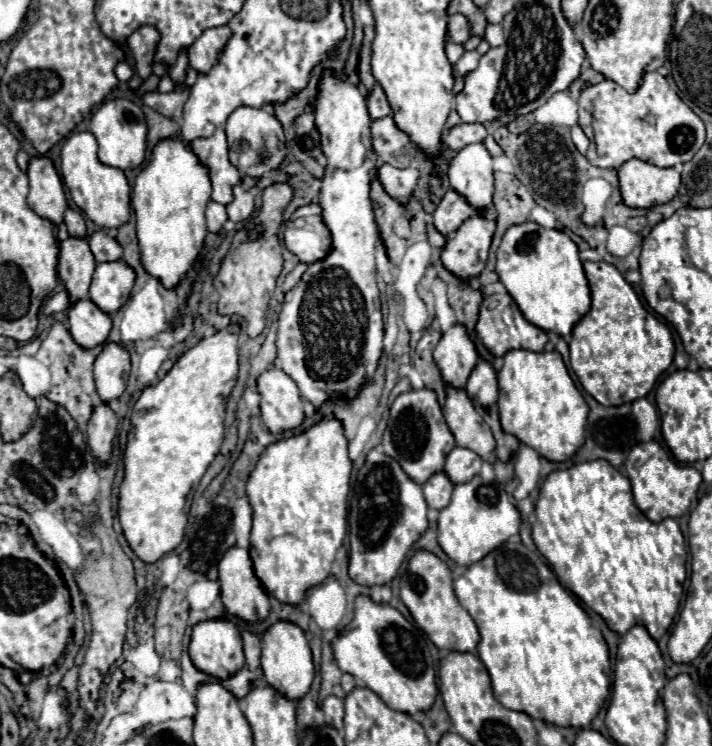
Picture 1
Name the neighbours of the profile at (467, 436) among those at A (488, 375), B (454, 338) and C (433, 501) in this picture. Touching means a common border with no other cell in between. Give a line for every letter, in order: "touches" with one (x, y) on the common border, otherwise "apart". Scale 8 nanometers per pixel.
A: touches (472, 401)
B: touches (455, 386)
C: touches (447, 425)

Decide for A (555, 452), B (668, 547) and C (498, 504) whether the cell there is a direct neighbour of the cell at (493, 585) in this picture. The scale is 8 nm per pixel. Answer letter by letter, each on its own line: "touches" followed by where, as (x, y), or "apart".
A: apart
B: touches (557, 577)
C: touches (482, 557)

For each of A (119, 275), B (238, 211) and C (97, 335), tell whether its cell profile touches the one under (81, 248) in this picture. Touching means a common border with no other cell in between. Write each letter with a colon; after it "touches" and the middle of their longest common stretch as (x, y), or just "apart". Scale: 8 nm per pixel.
A: touches (91, 279)
B: apart
C: touches (80, 299)

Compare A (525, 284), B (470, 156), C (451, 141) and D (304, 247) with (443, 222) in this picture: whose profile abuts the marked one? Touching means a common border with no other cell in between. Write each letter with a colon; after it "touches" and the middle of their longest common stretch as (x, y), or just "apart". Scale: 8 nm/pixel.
A: apart
B: touches (463, 197)
C: apart
D: apart

